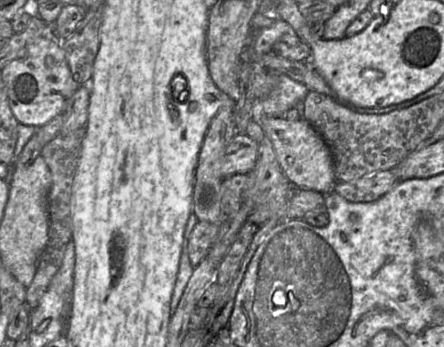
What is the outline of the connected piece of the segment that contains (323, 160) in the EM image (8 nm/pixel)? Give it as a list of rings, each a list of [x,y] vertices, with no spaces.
[[[263,115],[258,123],[271,140],[281,170],[290,183],[300,189],[322,194],[331,193],[336,184],[333,158],[329,147],[306,120],[288,121],[284,118]]]

